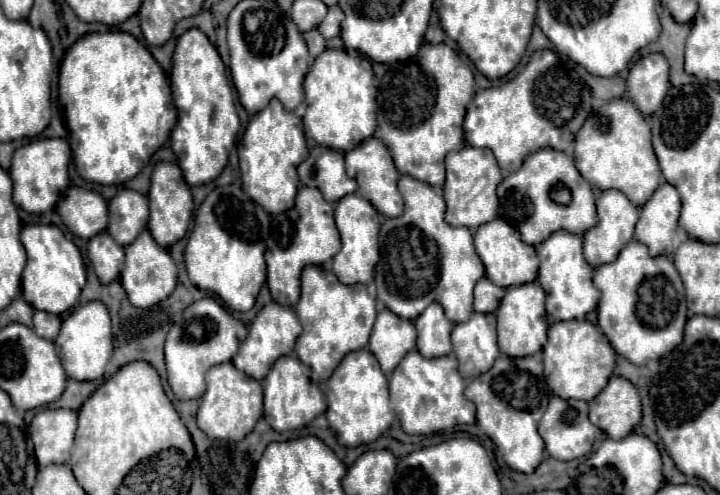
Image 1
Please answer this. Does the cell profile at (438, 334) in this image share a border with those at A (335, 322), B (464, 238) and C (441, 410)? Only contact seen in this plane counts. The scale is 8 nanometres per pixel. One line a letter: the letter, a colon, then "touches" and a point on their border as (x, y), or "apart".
A: apart
B: touches (441, 307)
C: touches (433, 356)

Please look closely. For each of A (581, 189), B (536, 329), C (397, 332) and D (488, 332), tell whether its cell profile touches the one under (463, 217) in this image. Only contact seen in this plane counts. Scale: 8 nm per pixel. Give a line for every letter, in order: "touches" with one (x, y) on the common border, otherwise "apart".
A: touches (497, 195)
B: apart
C: apart
D: apart

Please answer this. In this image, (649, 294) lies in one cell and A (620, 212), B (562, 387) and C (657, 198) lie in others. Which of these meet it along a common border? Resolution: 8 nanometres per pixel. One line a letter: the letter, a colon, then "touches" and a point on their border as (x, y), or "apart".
A: touches (616, 257)
B: touches (605, 336)
C: touches (648, 249)

